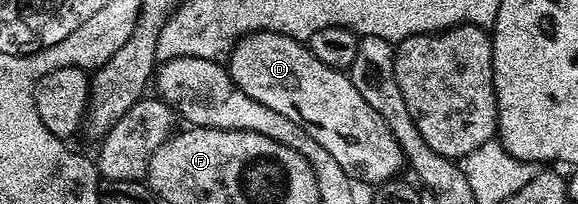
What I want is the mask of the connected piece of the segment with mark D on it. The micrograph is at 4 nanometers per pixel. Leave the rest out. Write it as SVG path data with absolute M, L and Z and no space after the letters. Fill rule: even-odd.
M259 32L240 39L229 51L229 58L228 73L235 86L274 112L280 112L292 120L292 124L304 128L304 132L312 136L312 140L316 140L316 144L320 144L320 148L332 156L334 164L344 168L347 174L373 184L385 184L401 175L398 173L402 166L404 170L404 155L384 120L375 110L368 108L368 100L356 92L343 71L328 68L328 64L320 64L320 60L316 60L316 56L312 56L310 49L299 39L290 38L286 34Z

